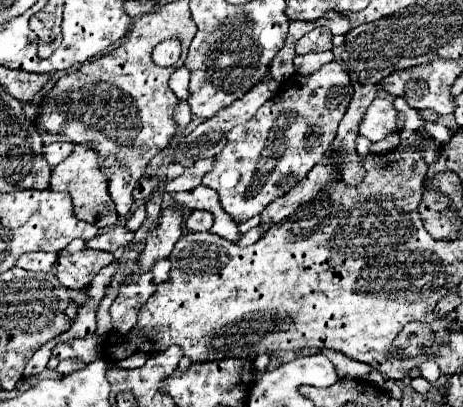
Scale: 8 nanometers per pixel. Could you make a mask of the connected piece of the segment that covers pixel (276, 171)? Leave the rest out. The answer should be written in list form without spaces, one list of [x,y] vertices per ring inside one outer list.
[[[337,62],[325,64],[323,68],[319,68],[317,72],[309,74],[309,76],[305,76],[305,74],[291,76],[289,80],[283,82],[281,94],[267,100],[257,110],[255,118],[251,118],[245,124],[235,126],[227,134],[227,144],[225,144],[223,152],[219,156],[215,156],[215,168],[211,168],[203,176],[203,184],[217,190],[223,210],[233,220],[239,222],[239,220],[247,220],[255,214],[261,214],[269,202],[273,202],[275,198],[289,192],[323,158],[323,154],[329,150],[329,146],[335,138],[337,126],[349,106],[351,96],[353,96],[351,80]]]

